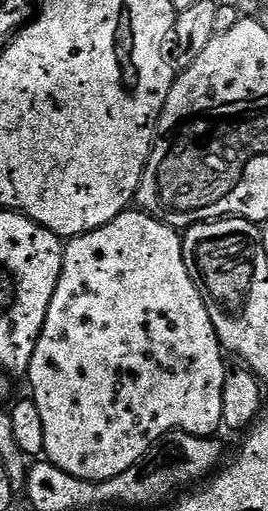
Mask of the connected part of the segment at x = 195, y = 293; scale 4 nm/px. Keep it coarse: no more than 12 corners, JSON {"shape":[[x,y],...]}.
{"shape":[[183,234],[69,238],[28,380],[85,481],[223,428]]}

